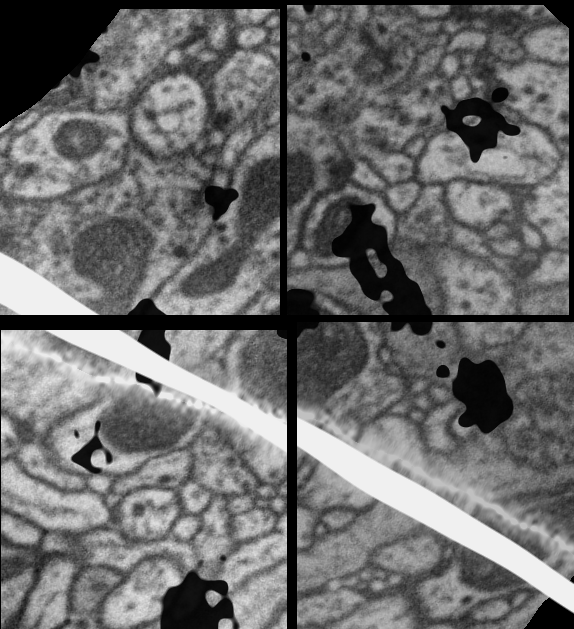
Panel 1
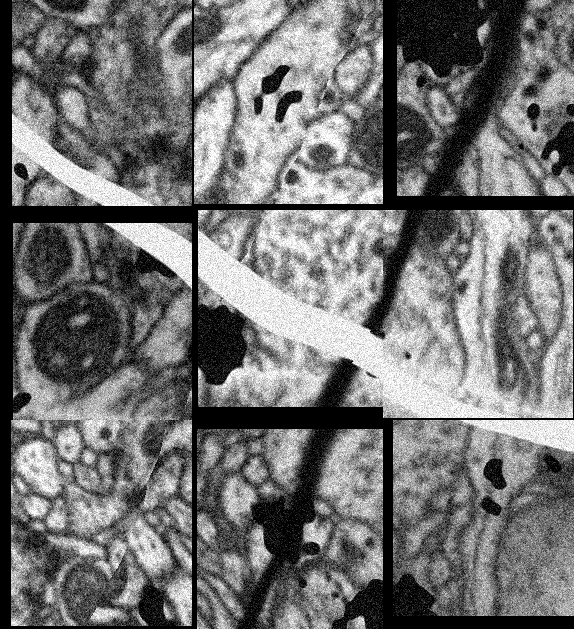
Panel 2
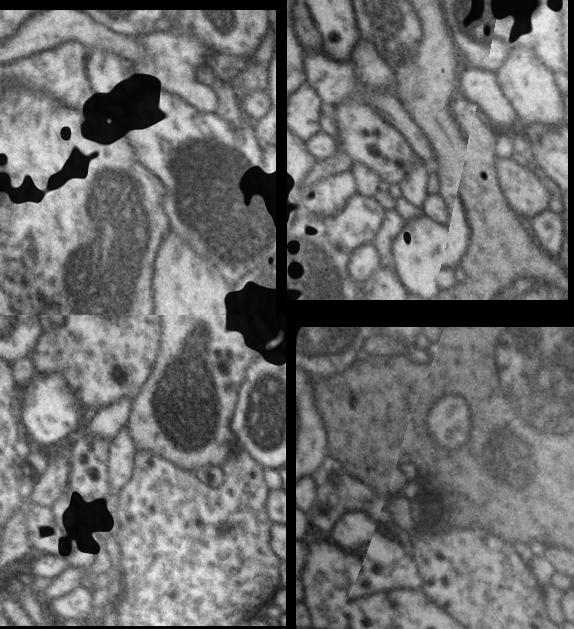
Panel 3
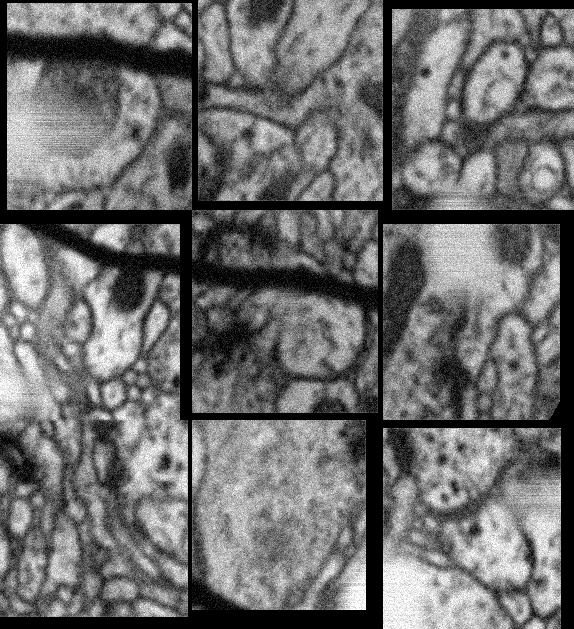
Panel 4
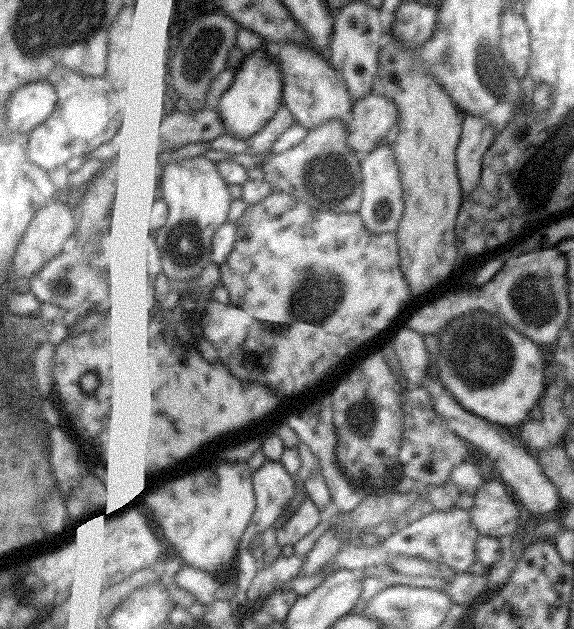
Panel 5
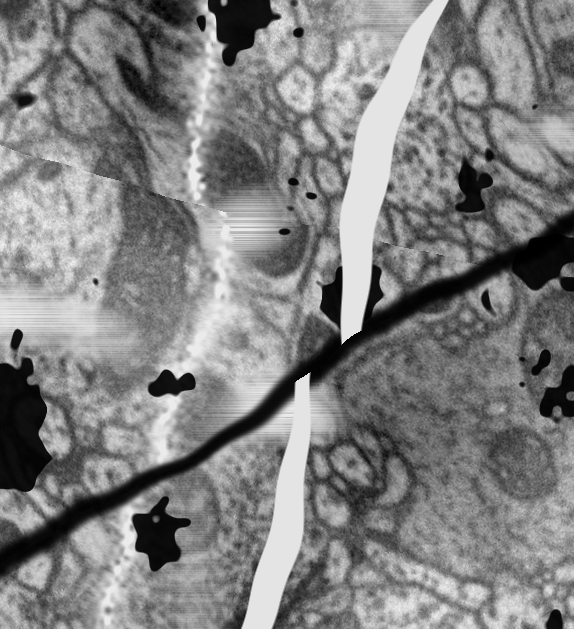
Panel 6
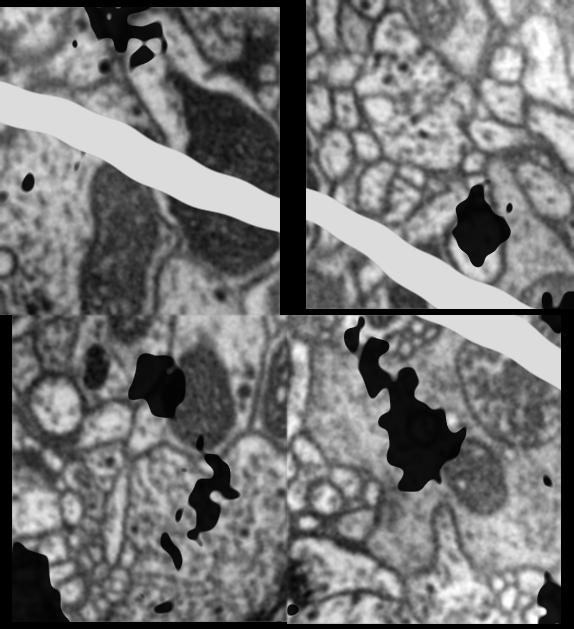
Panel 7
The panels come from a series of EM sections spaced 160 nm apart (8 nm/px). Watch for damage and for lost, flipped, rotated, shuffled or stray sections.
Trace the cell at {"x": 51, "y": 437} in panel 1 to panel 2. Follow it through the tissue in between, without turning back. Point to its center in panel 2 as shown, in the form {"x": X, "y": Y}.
{"x": 323, "y": 147}

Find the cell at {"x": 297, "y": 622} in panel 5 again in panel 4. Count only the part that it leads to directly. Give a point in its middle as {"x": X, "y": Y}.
{"x": 67, "y": 433}

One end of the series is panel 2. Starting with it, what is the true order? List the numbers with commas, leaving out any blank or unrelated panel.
2, 5, 4, 1, 3, 7, 6

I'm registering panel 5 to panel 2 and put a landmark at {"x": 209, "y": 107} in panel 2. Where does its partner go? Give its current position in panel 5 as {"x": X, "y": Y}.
{"x": 475, "y": 168}

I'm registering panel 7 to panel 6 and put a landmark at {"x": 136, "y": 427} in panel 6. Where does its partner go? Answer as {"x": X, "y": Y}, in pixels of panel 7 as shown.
{"x": 134, "y": 410}

